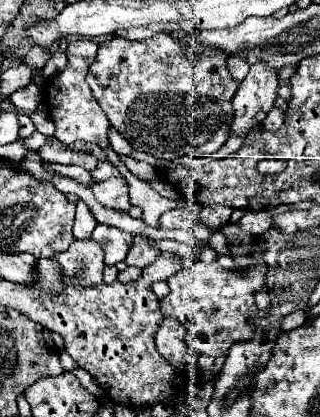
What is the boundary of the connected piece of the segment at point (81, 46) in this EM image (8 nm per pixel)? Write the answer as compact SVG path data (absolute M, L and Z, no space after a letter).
M79 38L79 40L71 40L67 44L67 66L63 68L61 74L47 78L45 86L43 86L43 100L47 100L47 108L49 108L49 116L55 122L55 138L59 142L91 142L97 144L103 152L107 162L111 162L119 172L129 172L125 168L125 164L121 162L121 158L111 150L109 142L107 142L107 132L111 128L107 116L103 114L103 110L99 108L99 104L93 98L93 92L89 88L89 84L85 82L85 76L89 72L89 66L93 64L95 56L97 56L97 48L99 44L87 38Z

